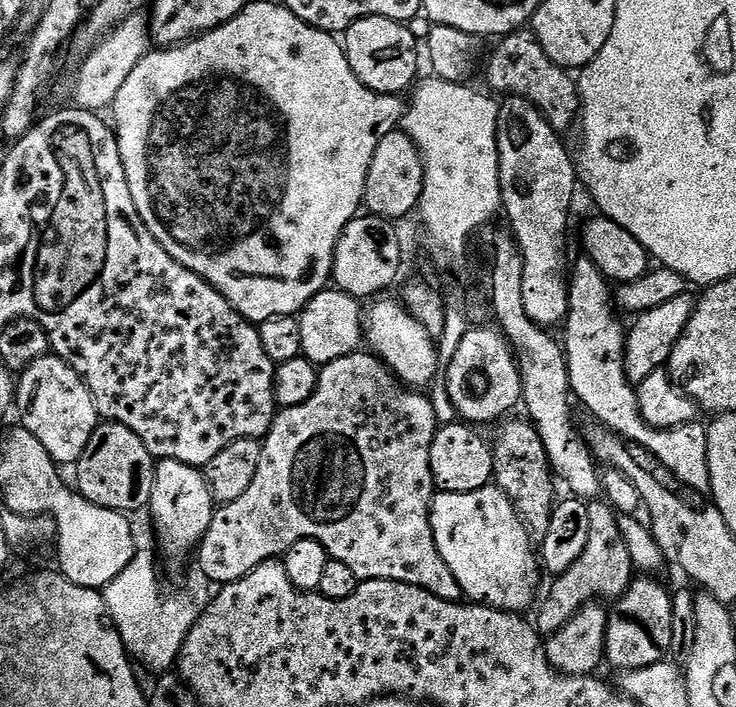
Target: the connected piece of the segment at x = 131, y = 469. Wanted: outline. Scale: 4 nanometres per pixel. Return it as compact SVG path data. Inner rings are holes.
M100 422L97 423L94 434L90 434L90 442L82 458L74 465L74 484L79 493L90 502L112 511L133 514L139 508L144 510L148 507L154 490L156 466L157 461L152 451L142 442L142 438L138 438L138 434L134 434L134 430L121 424Z

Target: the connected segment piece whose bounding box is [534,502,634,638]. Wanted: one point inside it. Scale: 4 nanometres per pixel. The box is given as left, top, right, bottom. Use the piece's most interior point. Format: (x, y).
(603, 572)

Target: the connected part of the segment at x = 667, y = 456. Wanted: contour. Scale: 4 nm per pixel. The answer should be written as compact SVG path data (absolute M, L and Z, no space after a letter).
M580 258L577 264L575 261L570 268L568 317L562 325L562 347L567 355L571 395L577 401L580 399L589 414L604 423L601 425L606 426L607 431L623 436L633 445L641 444L650 455L657 456L661 466L673 472L690 491L711 493L707 427L700 422L670 430L648 427L638 410L635 387L624 373L626 328L620 325L616 315L613 289L598 266L587 258Z

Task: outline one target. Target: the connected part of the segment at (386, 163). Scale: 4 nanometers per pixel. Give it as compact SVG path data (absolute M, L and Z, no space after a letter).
M402 130L386 134L382 142L378 142L378 150L374 150L374 158L366 174L363 207L371 215L396 222L419 207L423 189L424 163L412 140Z

